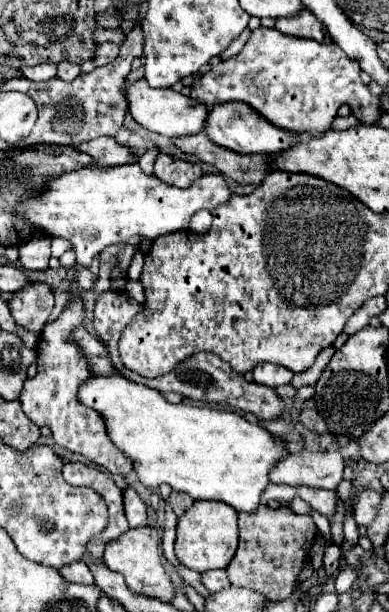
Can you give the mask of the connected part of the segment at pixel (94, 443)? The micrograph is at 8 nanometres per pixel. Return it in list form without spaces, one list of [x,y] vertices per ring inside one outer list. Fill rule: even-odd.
[[[72,281],[74,291],[70,293],[70,301],[66,303],[60,317],[52,323],[48,323],[40,335],[38,341],[38,373],[32,379],[24,381],[24,389],[20,393],[22,409],[28,415],[32,423],[38,427],[46,425],[52,429],[52,437],[56,445],[62,445],[74,453],[80,453],[88,457],[92,463],[102,465],[112,475],[126,477],[132,471],[132,461],[124,451],[116,449],[112,439],[108,439],[108,431],[104,427],[104,417],[98,411],[92,411],[90,407],[84,407],[78,403],[76,393],[80,389],[80,383],[84,383],[88,377],[92,377],[92,369],[80,347],[72,341],[72,333],[76,327],[84,327],[84,301],[82,293],[76,291],[76,281]]]

